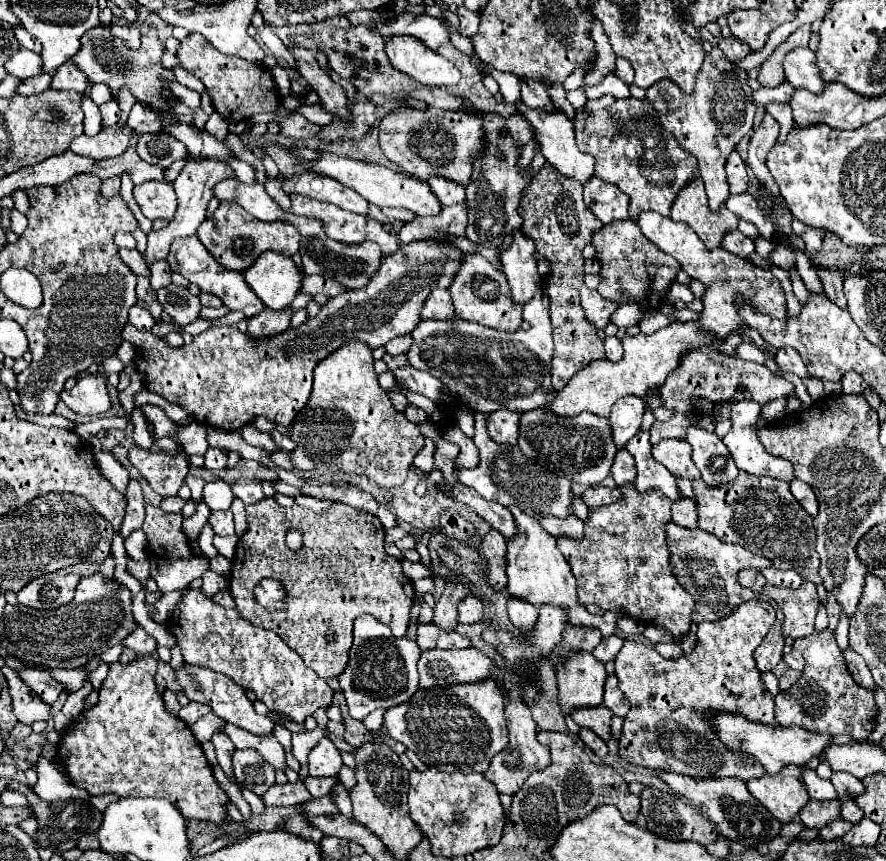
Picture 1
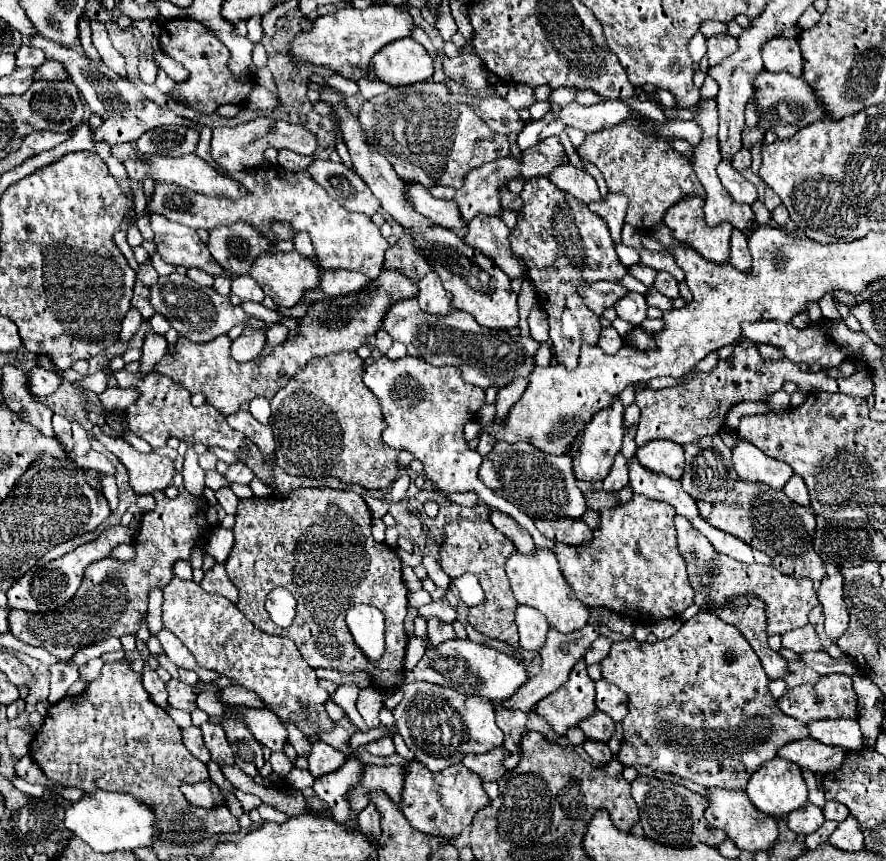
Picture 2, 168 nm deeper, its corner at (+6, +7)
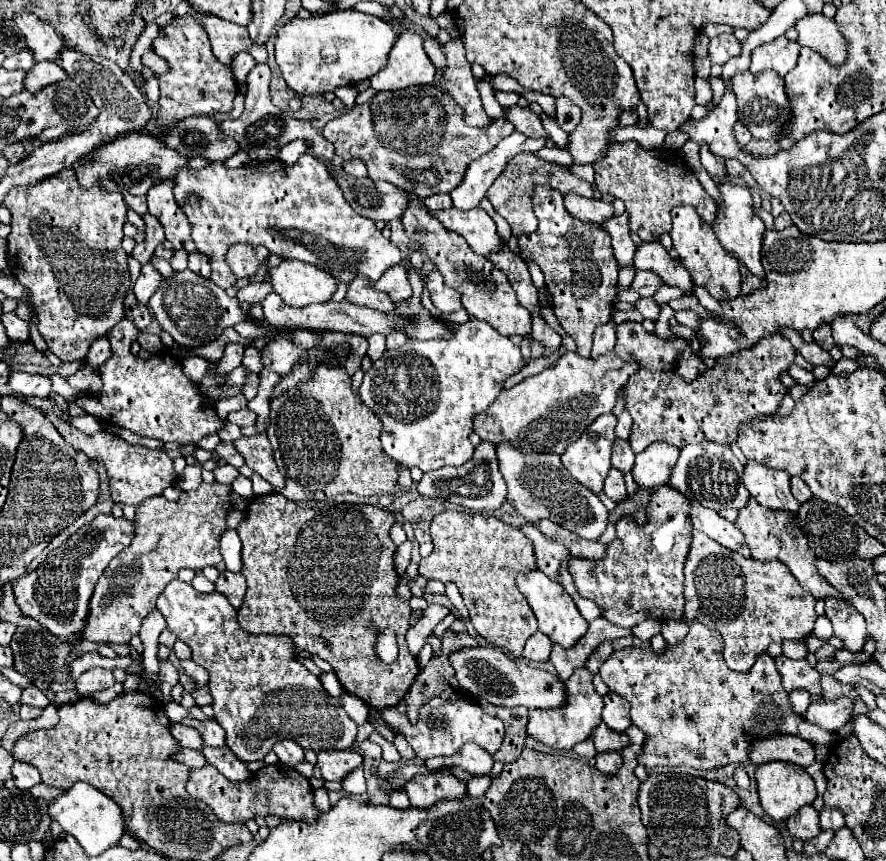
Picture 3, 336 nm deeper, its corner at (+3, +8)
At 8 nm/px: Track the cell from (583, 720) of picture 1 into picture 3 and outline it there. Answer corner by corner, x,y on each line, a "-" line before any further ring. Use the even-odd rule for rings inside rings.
602,722
600,728
594,730
592,734
592,740
596,744
596,750
598,752
620,752
622,748
630,746
630,738
626,734
620,734
620,732
610,732
610,728

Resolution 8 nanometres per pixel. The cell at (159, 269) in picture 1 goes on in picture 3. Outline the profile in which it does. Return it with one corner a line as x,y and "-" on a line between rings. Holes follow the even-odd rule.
148,262
148,264
144,264
142,266
142,270
140,270
140,278
136,280
136,286
134,286
134,296
136,296
136,300
140,302
140,304
148,304
148,300
152,298
152,294
158,290
158,286
160,286
160,280
162,280
162,276
160,276
160,272

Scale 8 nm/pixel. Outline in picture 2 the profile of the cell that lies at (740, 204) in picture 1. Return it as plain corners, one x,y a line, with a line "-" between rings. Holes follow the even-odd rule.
721,161
719,163
717,173
719,173
719,179
723,181
723,185
727,187
727,191
731,193
731,197
735,201
749,203
749,205
753,201
757,201
757,189
741,173
737,173
727,161

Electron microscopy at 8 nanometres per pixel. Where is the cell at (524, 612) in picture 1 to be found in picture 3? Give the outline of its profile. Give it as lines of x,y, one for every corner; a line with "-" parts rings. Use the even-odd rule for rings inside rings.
536,632
534,636
528,638
522,656
526,660
532,660
532,662
546,662
550,658
550,650
552,650
550,638
544,636
542,632

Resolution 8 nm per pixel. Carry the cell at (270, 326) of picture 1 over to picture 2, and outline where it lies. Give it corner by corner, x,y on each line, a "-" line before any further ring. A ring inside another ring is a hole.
245,325
241,337
237,337
231,345
231,355
237,361
251,361
257,359
265,347
267,347
267,329
249,329
249,325

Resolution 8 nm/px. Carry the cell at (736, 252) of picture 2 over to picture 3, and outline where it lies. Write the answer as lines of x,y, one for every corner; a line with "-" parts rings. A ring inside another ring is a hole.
740,266
740,272
742,272
742,294
754,292
756,288
764,288
764,280
760,280
754,274
750,274
744,266

